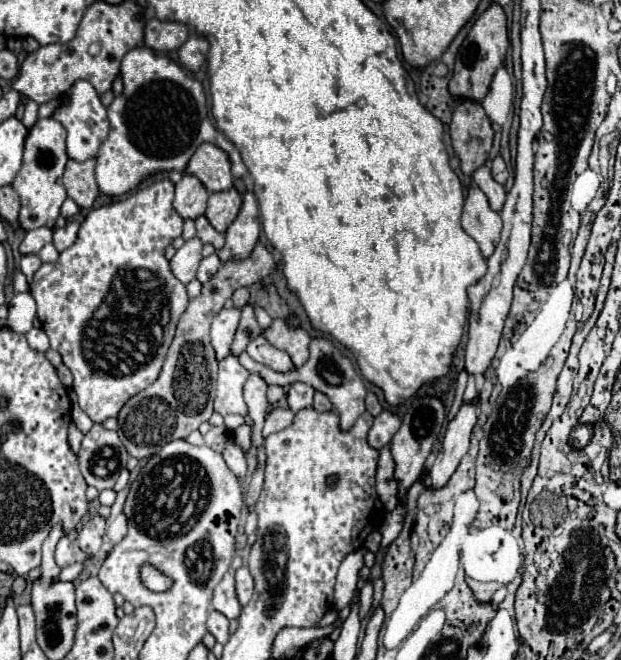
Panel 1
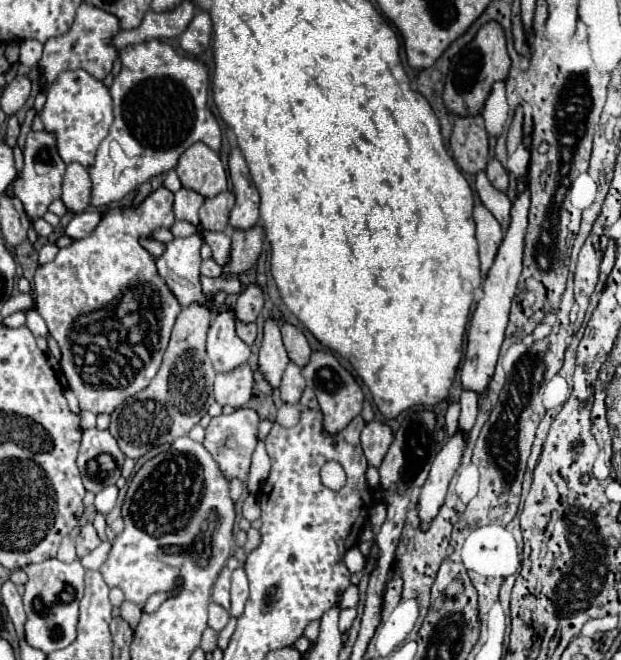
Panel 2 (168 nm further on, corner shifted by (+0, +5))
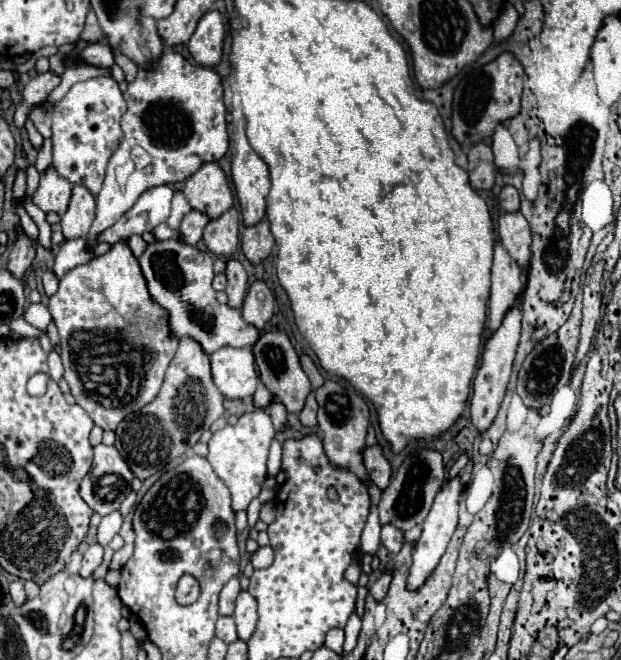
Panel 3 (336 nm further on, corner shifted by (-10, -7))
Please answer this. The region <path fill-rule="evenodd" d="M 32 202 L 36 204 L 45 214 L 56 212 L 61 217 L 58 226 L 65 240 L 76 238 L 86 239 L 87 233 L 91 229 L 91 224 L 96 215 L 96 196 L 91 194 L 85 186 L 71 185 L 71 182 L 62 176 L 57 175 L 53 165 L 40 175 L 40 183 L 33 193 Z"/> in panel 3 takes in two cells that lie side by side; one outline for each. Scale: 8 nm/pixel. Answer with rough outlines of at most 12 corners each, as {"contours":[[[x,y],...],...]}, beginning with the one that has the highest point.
{"contours":[[[53,165],[40,175],[32,202],[63,217],[73,185]],[[73,185],[58,226],[65,240],[86,239],[96,196]]]}

